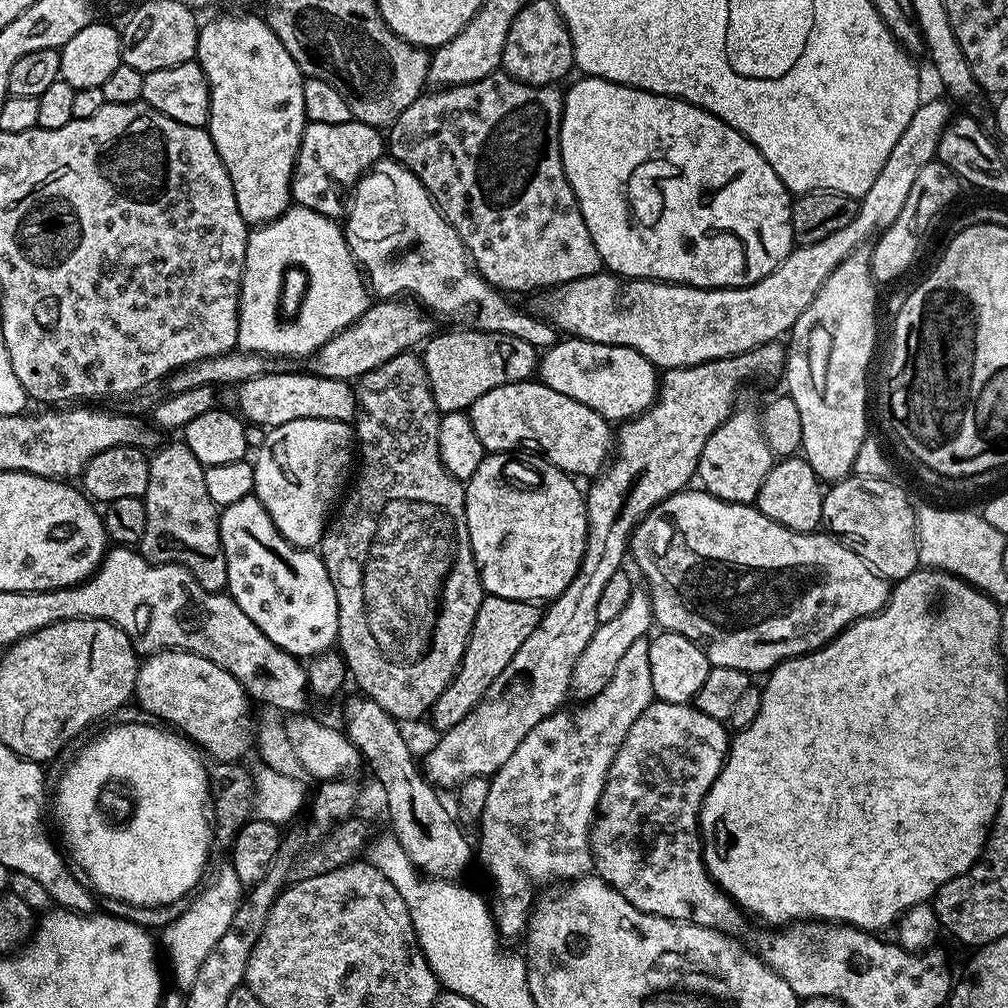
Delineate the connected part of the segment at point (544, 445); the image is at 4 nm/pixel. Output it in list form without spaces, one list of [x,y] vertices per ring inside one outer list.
[[[535,379],[494,386],[494,390],[482,394],[471,408],[467,409],[467,414],[485,453],[521,451],[525,454],[535,454],[573,478],[599,476],[614,452],[614,428],[609,421],[590,410],[590,406],[582,406],[582,402],[574,402],[574,398],[566,398],[566,394],[558,394],[558,390],[550,390],[550,386]]]

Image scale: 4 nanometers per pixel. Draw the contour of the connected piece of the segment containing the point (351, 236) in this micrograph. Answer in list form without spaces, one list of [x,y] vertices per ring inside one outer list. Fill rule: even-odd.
[[[381,158],[356,181],[350,192],[350,203],[346,208],[342,229],[353,258],[366,277],[367,287],[377,297],[400,298],[407,294],[437,317],[464,316],[469,312],[476,316],[474,324],[481,332],[510,334],[514,338],[522,338],[522,342],[530,342],[537,350],[552,348],[560,339],[559,331],[549,321],[544,322],[524,312],[516,312],[508,301],[511,299],[501,289],[492,287],[480,277],[480,273],[469,261],[462,238],[458,238],[454,226],[446,222],[440,207],[430,198],[426,186],[422,186],[422,182],[418,182],[418,178],[414,178],[414,174],[410,174],[410,170],[406,170],[396,160]]]

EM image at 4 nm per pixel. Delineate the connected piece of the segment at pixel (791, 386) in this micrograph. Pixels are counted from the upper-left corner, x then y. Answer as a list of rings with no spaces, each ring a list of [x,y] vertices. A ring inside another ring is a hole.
[[[861,246],[842,261],[826,278],[822,290],[802,310],[802,318],[794,322],[786,340],[786,359],[782,377],[788,383],[786,395],[798,406],[802,422],[801,449],[810,462],[814,474],[821,481],[843,480],[853,471],[859,447],[862,446],[868,430],[868,367],[872,364],[872,351],[876,348],[876,288],[872,278],[872,254]]]

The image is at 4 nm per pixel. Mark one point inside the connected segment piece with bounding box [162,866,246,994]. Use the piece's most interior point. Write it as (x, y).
(189, 939)

